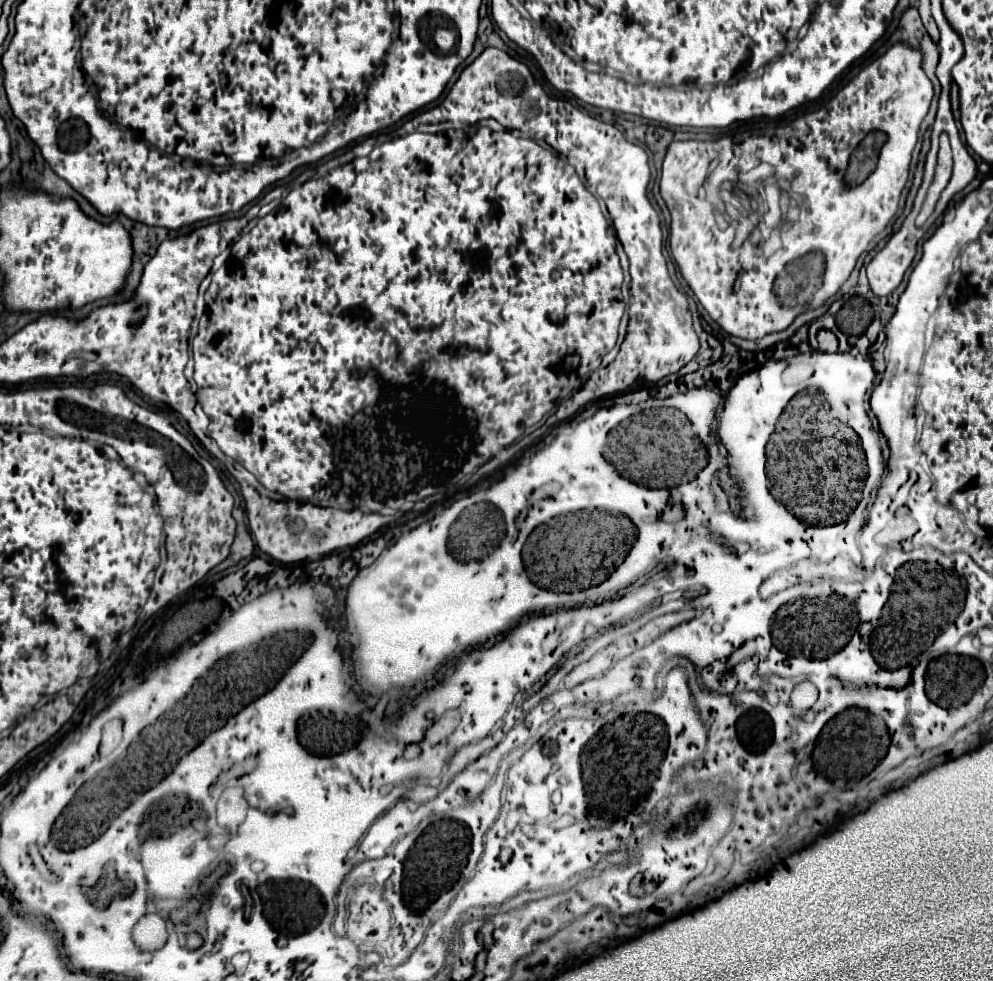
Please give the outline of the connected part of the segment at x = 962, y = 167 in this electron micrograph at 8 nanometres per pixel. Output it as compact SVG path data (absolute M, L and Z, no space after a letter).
M951 115L951 119L947 121L947 135L949 135L949 141L951 141L955 165L953 165L953 177L951 177L949 185L945 187L945 191L941 193L939 203L937 203L937 207L935 207L935 217L939 217L939 215L945 211L947 203L951 201L951 197L953 197L955 193L959 193L961 189L965 189L965 187L975 179L975 173L977 173L977 167L975 167L973 157L967 153L967 147L965 147L965 145L961 143L961 139L959 139L959 131L957 131L957 127L955 127L953 115Z

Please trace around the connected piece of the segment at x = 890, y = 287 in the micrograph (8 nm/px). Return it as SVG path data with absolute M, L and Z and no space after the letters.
M927 161L927 165L925 165L925 177L923 177L923 183L921 183L921 187L919 187L919 193L917 193L917 199L915 199L915 205L913 205L909 217L903 221L901 229L887 241L887 245L885 245L885 247L871 259L871 263L867 265L869 287L871 287L871 291L873 291L877 297L887 297L889 293L893 293L893 291L899 287L899 283L901 283L901 279L903 279L903 273L907 271L907 267L911 265L911 261L913 261L913 257L915 257L915 253L917 253L917 241L923 237L923 229L917 229L917 227L915 227L915 217L917 217L917 213L919 213L919 207L921 207L921 203L923 203L923 197L925 197L925 191L927 191L931 179L933 179L933 169L929 169L929 161Z

